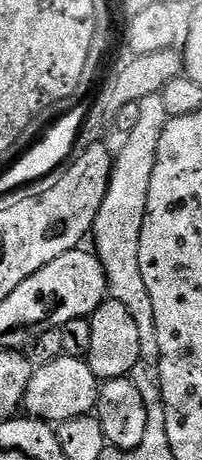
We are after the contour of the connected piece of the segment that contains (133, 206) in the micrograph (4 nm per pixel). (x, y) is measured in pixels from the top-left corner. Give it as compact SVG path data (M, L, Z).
M153 96L144 99L140 107L138 124L134 124L132 130L127 131L128 143L124 151L115 155L112 163L112 175L110 184L106 188L106 198L102 200L102 208L98 208L98 216L92 225L91 241L96 241L94 253L99 258L102 268L106 272L108 292L111 298L126 304L130 316L134 316L134 324L138 324L138 348L140 360L145 366L153 368L160 365L160 353L158 352L158 328L154 328L154 303L150 300L150 292L146 289L146 283L142 281L142 268L138 264L138 244L142 236L142 224L146 216L146 200L150 192L150 176L154 176L154 164L158 152L158 140L164 127L166 115L161 109L159 97Z

